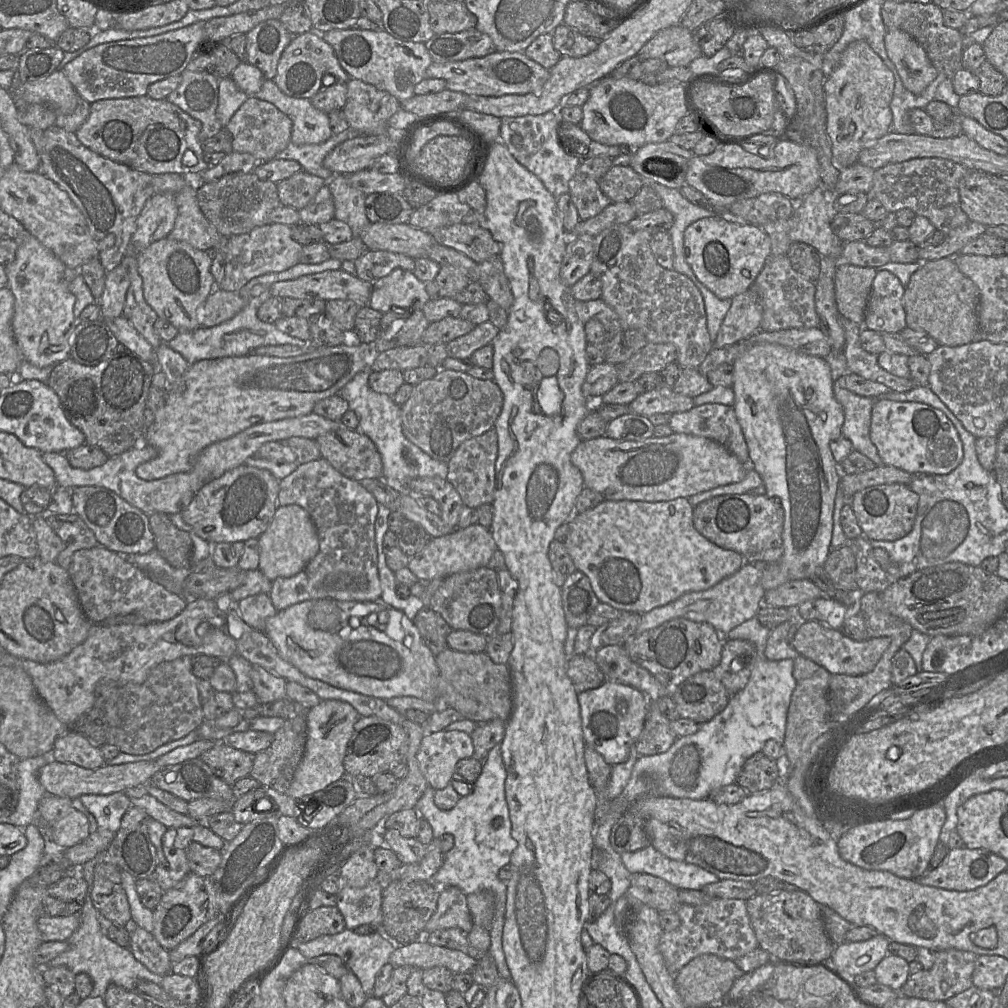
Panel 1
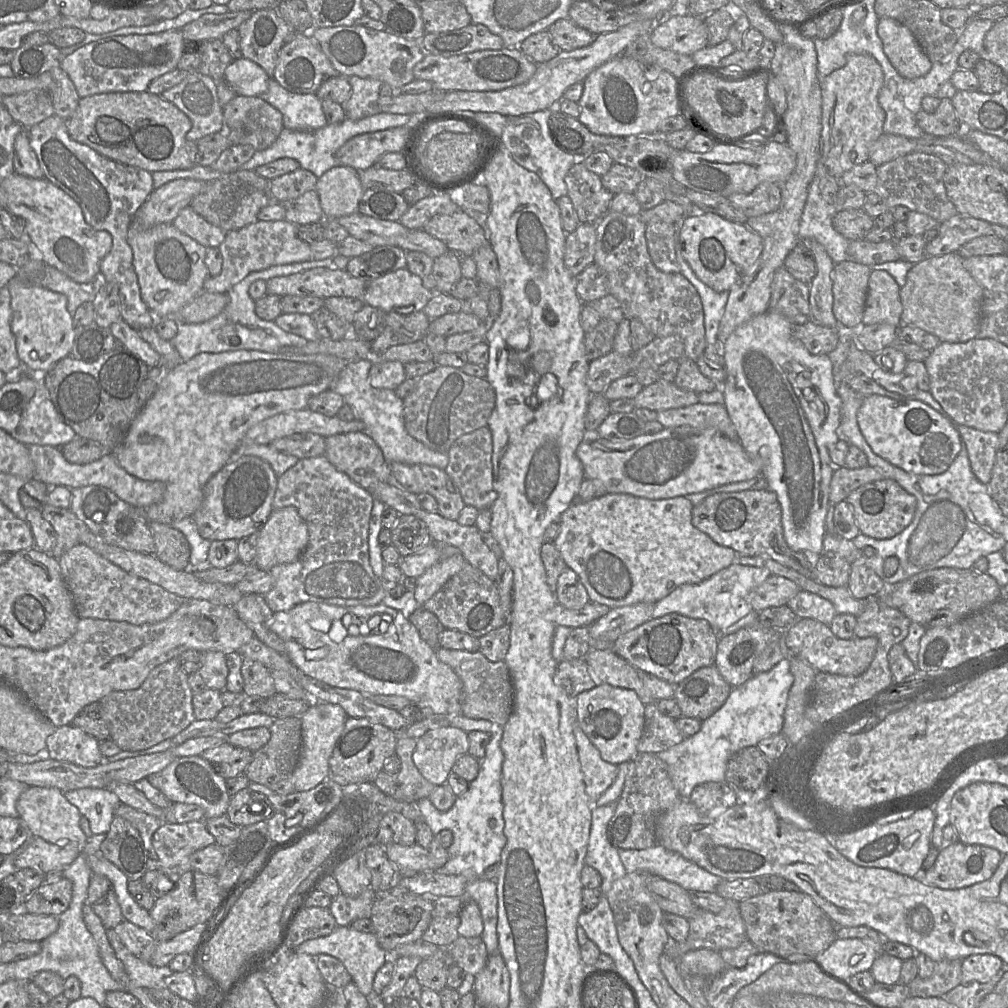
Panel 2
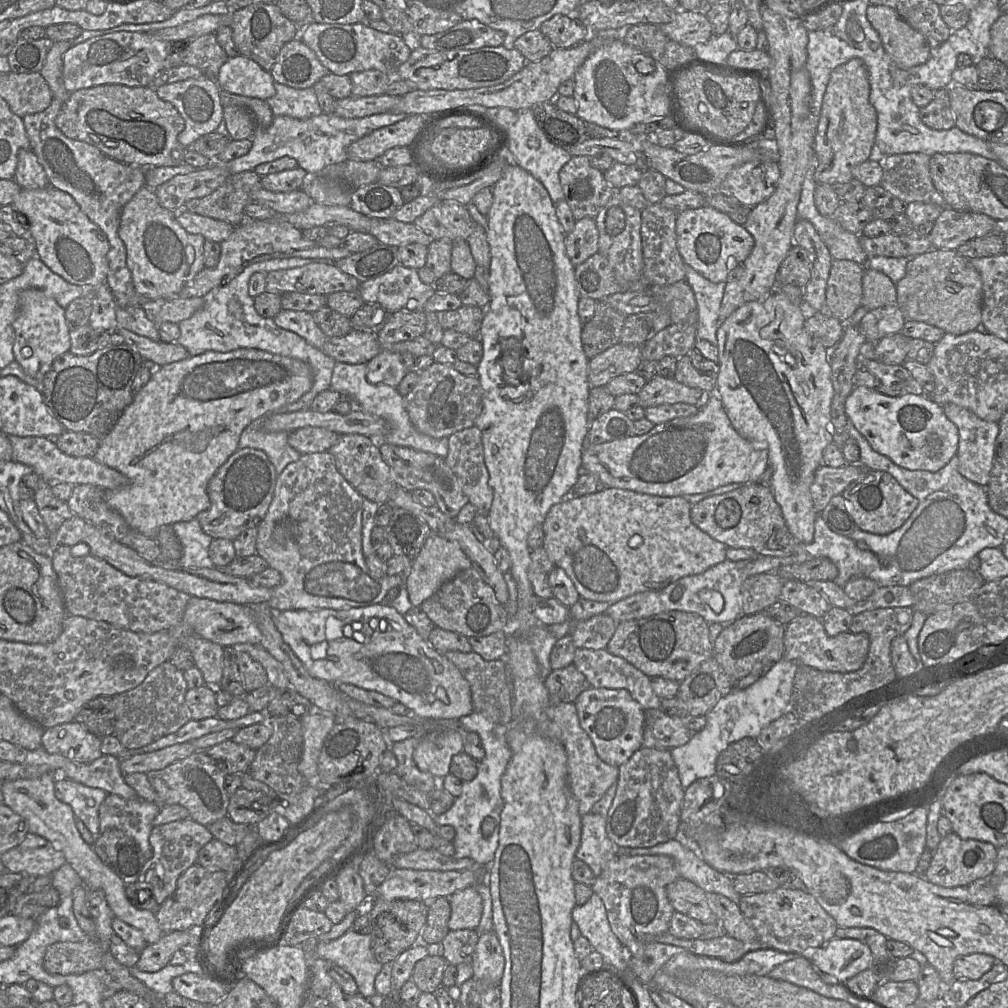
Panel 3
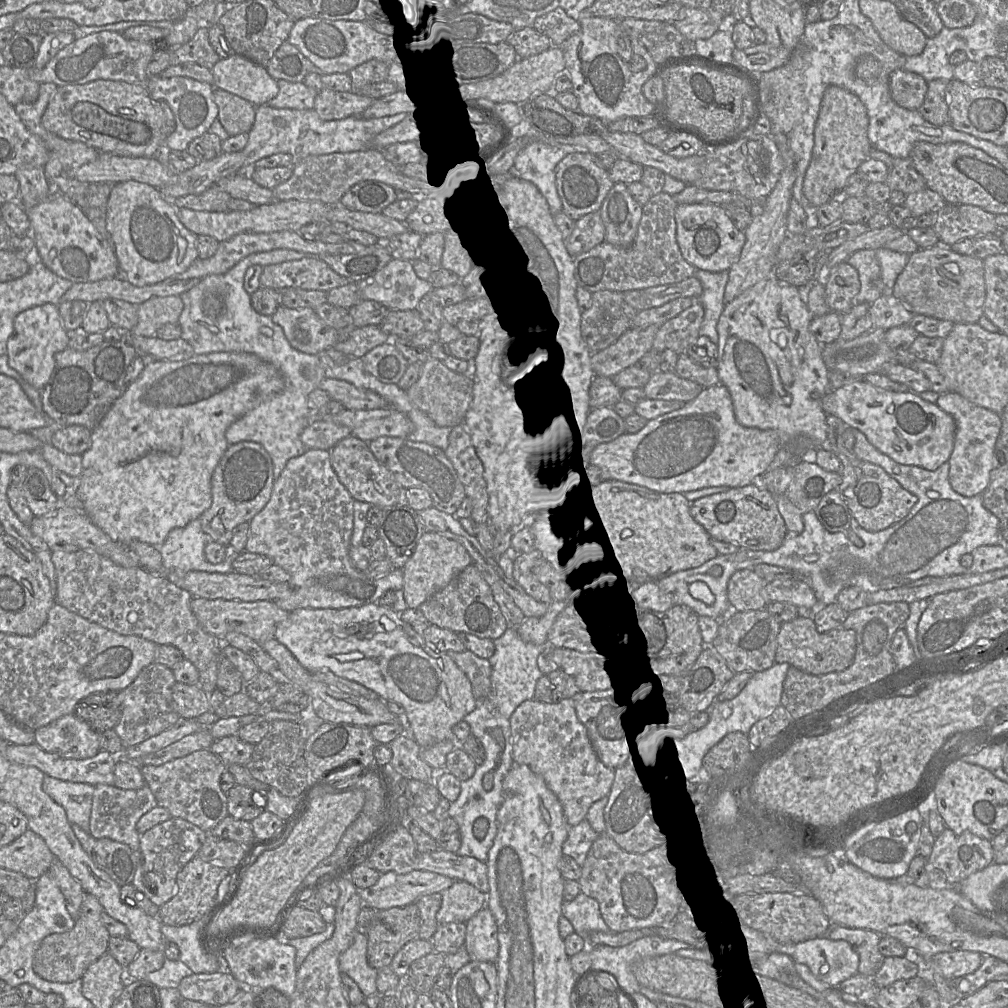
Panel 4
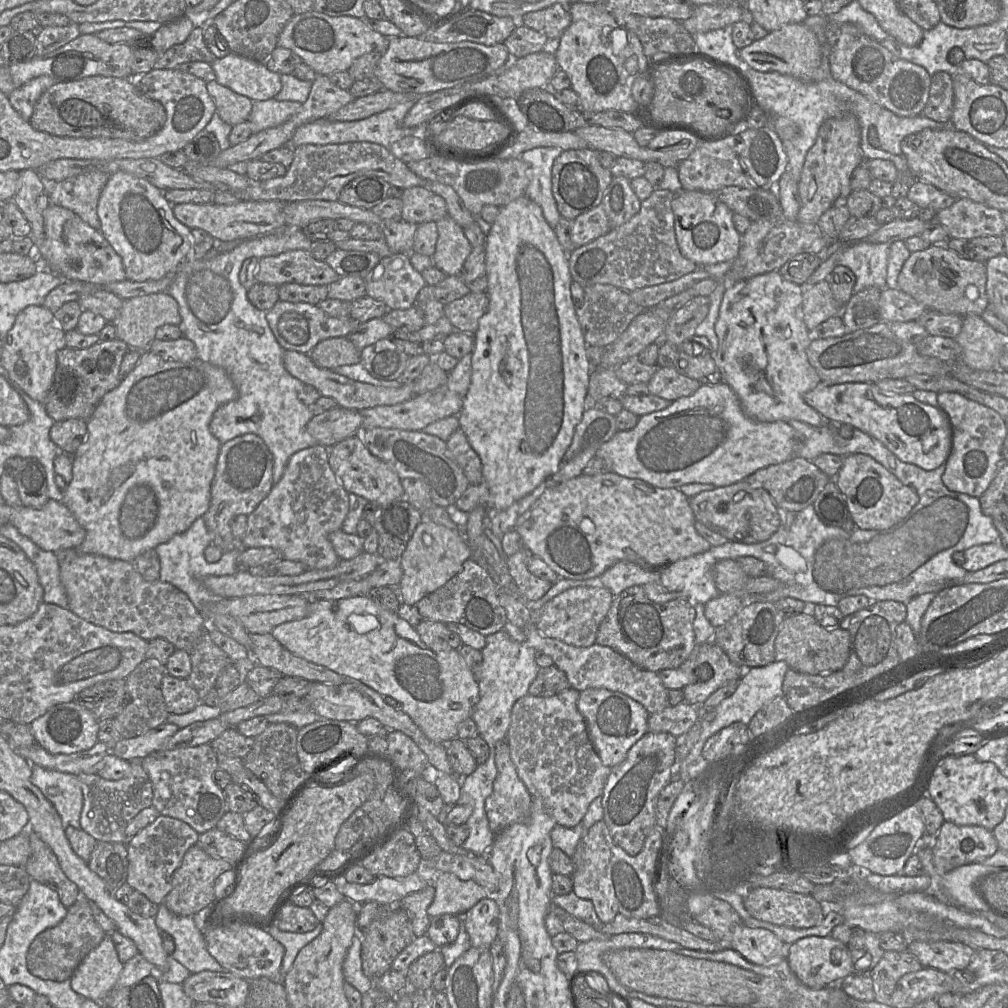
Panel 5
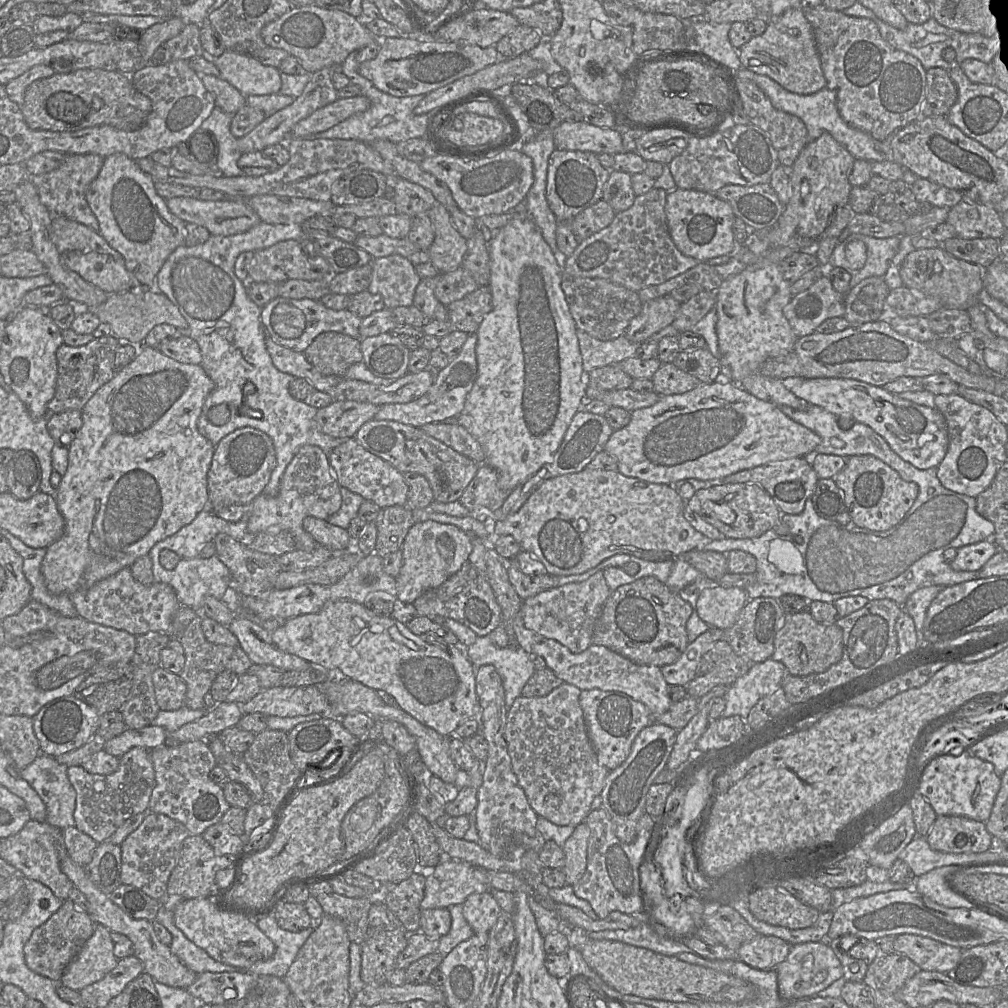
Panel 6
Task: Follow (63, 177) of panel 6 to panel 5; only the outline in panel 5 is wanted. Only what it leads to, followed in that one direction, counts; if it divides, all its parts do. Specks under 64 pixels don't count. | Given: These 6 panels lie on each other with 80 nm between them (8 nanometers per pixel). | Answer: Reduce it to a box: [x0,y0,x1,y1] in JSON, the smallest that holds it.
[43,171,109,229]

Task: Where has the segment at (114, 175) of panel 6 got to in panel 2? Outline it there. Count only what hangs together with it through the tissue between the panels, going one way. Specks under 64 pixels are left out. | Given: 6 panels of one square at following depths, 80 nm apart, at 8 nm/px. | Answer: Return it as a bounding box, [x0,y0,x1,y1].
[127,218,210,319]

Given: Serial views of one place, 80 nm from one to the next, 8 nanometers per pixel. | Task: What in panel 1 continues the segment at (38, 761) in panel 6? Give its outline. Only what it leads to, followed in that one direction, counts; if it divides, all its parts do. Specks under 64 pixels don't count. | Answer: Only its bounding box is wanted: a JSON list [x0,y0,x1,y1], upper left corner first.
[76,792,132,833]

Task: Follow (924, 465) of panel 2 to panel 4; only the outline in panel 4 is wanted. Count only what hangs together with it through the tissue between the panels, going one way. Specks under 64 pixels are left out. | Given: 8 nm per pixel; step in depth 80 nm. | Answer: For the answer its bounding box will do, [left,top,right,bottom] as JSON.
[821,379,955,471]

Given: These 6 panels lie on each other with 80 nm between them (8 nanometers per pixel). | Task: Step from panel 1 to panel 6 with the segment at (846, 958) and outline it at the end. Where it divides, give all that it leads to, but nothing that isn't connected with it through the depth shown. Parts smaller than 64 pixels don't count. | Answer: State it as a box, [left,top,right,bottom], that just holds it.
[777,941,843,1000]

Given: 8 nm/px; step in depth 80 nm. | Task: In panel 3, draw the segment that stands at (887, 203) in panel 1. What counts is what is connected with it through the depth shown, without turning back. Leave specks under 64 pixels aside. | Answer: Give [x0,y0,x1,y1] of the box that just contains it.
[879,153,946,207]

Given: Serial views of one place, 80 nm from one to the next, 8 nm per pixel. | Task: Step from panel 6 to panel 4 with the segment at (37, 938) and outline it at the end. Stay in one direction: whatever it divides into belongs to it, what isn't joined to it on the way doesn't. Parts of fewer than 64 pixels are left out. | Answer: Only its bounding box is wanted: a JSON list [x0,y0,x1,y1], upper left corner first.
[25,893,111,983]

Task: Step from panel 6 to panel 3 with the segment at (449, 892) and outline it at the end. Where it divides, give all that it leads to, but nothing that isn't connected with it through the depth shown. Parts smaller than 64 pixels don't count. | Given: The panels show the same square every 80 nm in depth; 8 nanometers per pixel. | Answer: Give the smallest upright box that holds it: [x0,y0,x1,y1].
[447,887,483,929]

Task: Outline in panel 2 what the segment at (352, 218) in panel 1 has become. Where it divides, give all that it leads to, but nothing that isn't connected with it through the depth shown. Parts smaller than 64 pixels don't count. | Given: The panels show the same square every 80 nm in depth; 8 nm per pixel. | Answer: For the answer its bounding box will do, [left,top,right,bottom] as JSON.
[315,165,364,219]

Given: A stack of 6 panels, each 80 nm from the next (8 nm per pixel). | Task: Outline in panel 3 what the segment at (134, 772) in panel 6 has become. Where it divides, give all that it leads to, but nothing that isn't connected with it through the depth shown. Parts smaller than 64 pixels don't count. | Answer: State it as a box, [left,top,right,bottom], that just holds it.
[99,794,160,861]

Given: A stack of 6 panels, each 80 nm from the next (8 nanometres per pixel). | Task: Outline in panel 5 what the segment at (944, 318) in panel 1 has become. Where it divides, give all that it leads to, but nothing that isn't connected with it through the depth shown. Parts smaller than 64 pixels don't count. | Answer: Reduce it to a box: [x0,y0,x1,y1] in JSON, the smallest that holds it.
[898,244,988,315]

